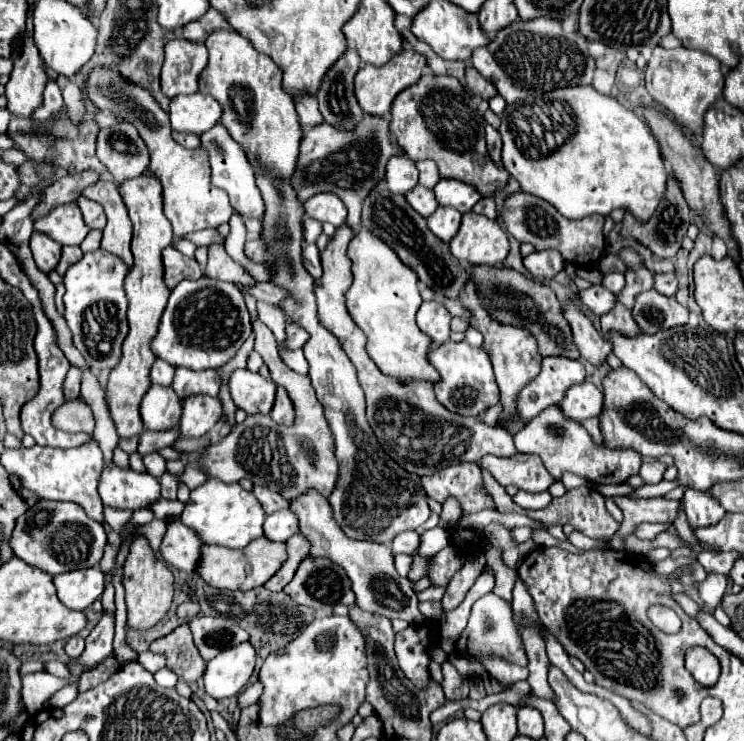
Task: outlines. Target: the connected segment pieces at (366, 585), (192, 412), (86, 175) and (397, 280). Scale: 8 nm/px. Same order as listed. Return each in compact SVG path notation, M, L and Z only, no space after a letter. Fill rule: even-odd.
M306 490L306 494L300 494L290 502L290 510L298 516L300 520L300 530L302 534L312 542L312 556L326 556L334 564L342 566L352 580L352 590L356 594L356 604L362 610L386 616L390 620L398 618L402 610L412 606L414 602L414 590L408 578L402 578L396 568L394 568L394 556L388 550L388 544L376 544L368 540L352 540L348 538L338 524L332 518L330 504L322 494L316 494L316 490ZM334 526L334 528L328 528Z
M208 394L188 396L184 398L180 432L182 436L188 436L188 438L200 438L206 432L210 432L222 416L224 412L218 396L208 396Z
M84 170L84 172L76 172L76 174L66 174L64 178L56 180L48 188L44 188L42 202L34 210L34 218L48 214L50 210L54 210L60 204L76 202L78 196L82 194L82 190L92 186L94 182L98 182L98 178L100 176L96 170Z
M362 228L350 246L348 256L352 260L352 276L354 282L346 292L346 308L356 326L368 338L368 354L382 370L382 374L398 378L398 382L414 382L428 380L432 384L440 382L438 370L428 362L428 350L432 346L430 338L420 332L416 326L416 310L422 304L418 292L418 276L396 258L394 250L390 250L380 238Z

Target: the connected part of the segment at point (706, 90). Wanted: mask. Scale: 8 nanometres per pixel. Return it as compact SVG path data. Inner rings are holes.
M658 46L646 66L646 90L652 94L660 108L666 108L666 112L672 114L674 120L690 132L702 128L704 112L714 100L722 96L722 86L724 74L720 62L700 50L690 50L684 46L676 50L666 50Z

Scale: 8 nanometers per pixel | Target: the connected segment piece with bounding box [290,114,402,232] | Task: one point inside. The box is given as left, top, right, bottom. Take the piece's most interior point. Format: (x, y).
(350, 165)

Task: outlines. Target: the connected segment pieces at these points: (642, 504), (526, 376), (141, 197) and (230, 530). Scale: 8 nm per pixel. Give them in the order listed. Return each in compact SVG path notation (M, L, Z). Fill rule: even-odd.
M614 496L612 498L616 506L624 514L624 522L620 524L620 530L610 540L612 550L624 550L626 536L634 534L638 524L642 522L674 522L678 514L678 500L666 500L666 498L630 498L630 496Z
M470 278L462 290L462 298L460 304L470 312L470 326L474 326L476 330L482 332L484 336L484 348L492 358L492 366L496 372L496 382L500 386L500 402L506 410L506 414L512 414L516 408L516 396L518 392L532 380L538 376L540 372L540 364L542 364L542 356L538 354L538 344L536 338L522 328L516 326L504 326L500 322L496 322L490 312L482 306L482 298L478 294L478 288L474 286L474 280Z
M146 170L142 176L134 180L120 182L120 194L126 202L126 208L130 212L130 220L134 224L134 238L132 238L132 254L134 264L132 270L126 276L126 298L128 298L128 322L130 332L122 346L122 358L118 366L110 372L108 386L106 386L106 398L110 406L112 420L116 424L118 436L130 438L144 430L142 418L140 418L140 400L150 388L150 366L154 364L156 356L150 350L150 342L154 340L154 334L158 332L158 322L162 318L162 312L166 308L170 290L166 290L164 284L164 270L162 270L162 256L160 252L174 242L170 220L162 212L162 184L150 170Z
M208 478L202 486L192 490L190 500L180 516L182 524L194 528L204 544L220 544L228 548L246 548L254 538L260 538L264 534L264 518L266 512L252 492L244 490L238 482L226 484L218 478Z

